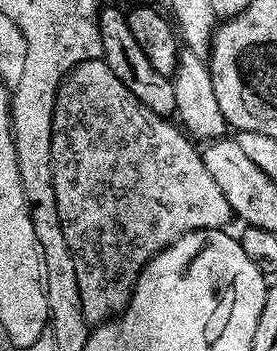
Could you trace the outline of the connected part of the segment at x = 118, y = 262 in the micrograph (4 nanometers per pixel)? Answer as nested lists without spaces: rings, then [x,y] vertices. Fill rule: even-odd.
[[[102,58],[81,62],[63,78],[61,86],[57,90],[55,105],[51,111],[53,190],[57,194],[57,218],[61,218],[61,234],[65,234],[65,242],[69,242],[69,254],[73,254],[73,271],[77,273],[77,290],[81,294],[81,310],[88,325],[98,326],[104,320],[110,320],[122,313],[131,300],[131,292],[135,288],[135,283],[143,272],[143,268],[162,248],[168,248],[174,240],[193,230],[226,229],[227,223],[233,220],[229,202],[225,202],[217,182],[213,182],[213,178],[209,178],[209,170],[205,170],[200,149],[192,143],[186,131],[180,130],[174,123],[171,125],[171,122],[170,119],[158,116],[153,110],[147,109],[141,101],[135,98],[133,93],[121,84],[120,79],[113,74],[112,70],[109,70],[109,66]]]

